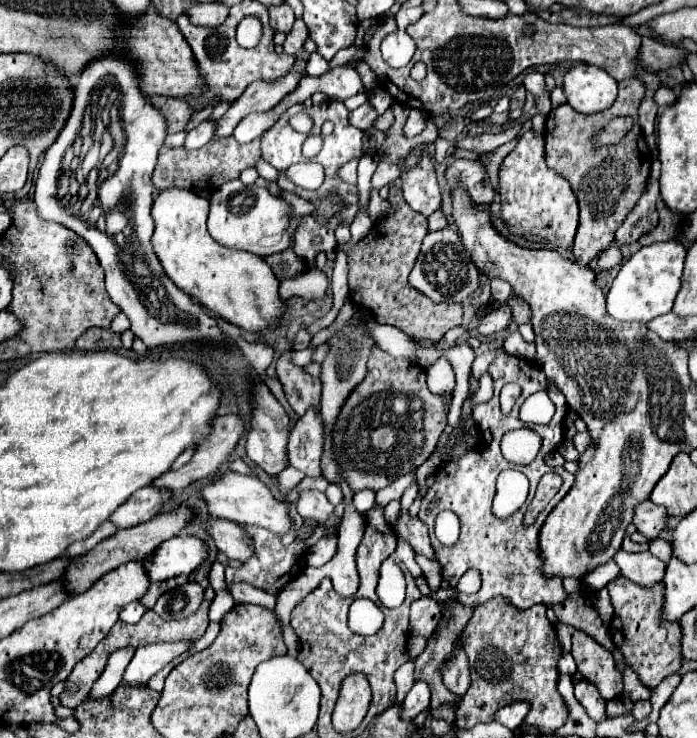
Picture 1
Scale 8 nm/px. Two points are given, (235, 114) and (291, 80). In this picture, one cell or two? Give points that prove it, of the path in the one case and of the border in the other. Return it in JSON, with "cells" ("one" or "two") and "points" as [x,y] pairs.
{"cells":"one","points":[[263,96]]}

